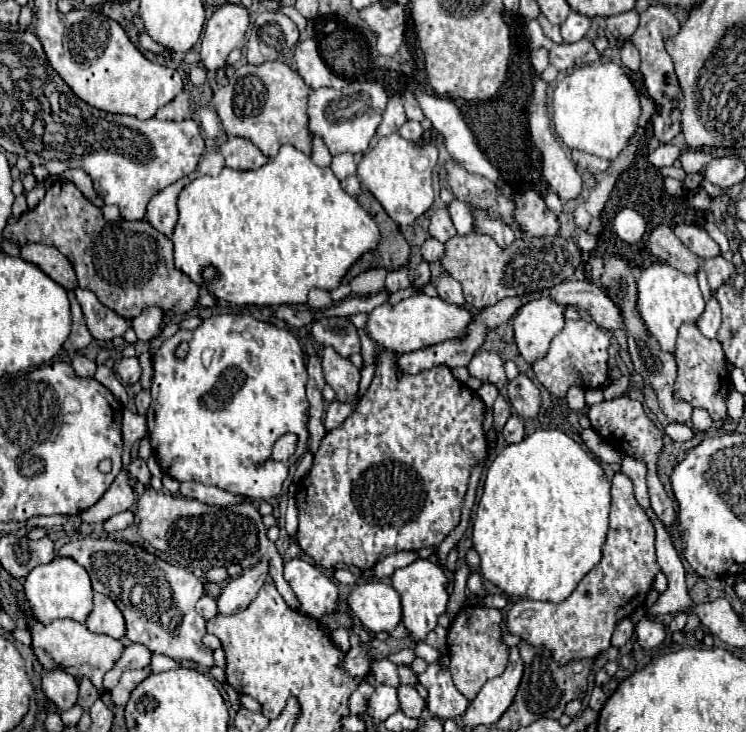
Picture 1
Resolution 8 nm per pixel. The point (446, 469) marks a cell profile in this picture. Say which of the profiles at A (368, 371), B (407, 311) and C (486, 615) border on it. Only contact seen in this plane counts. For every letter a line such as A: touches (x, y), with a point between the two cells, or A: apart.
A: touches (372, 377)
B: touches (389, 350)
C: apart

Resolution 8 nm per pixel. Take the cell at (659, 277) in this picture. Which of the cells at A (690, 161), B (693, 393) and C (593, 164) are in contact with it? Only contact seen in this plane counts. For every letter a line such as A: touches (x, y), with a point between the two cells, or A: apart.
A: apart
B: touches (677, 333)
C: apart

